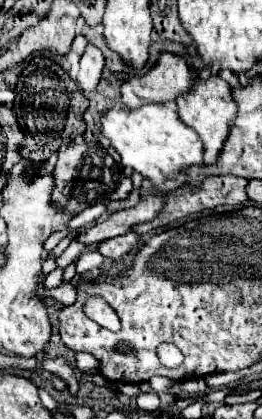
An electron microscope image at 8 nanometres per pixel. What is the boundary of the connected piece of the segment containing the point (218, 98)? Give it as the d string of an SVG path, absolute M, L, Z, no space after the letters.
M210 75L208 81L196 79L192 85L192 91L188 95L180 95L180 101L176 101L176 105L178 105L180 119L188 127L192 127L200 135L200 139L204 141L204 147L206 147L204 165L214 165L218 161L218 155L224 147L224 141L230 133L232 121L236 119L236 111L238 111L234 99L232 99L230 85L218 75Z

